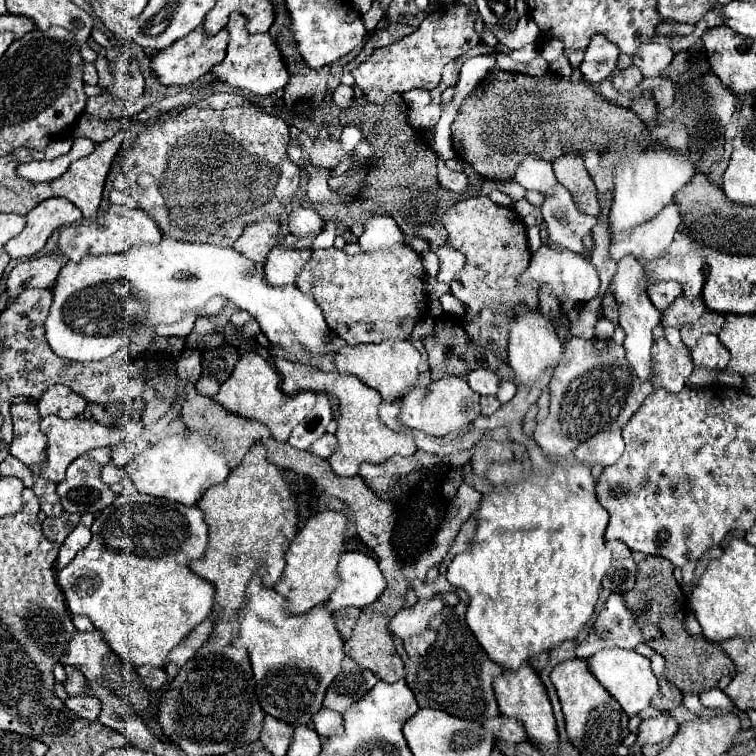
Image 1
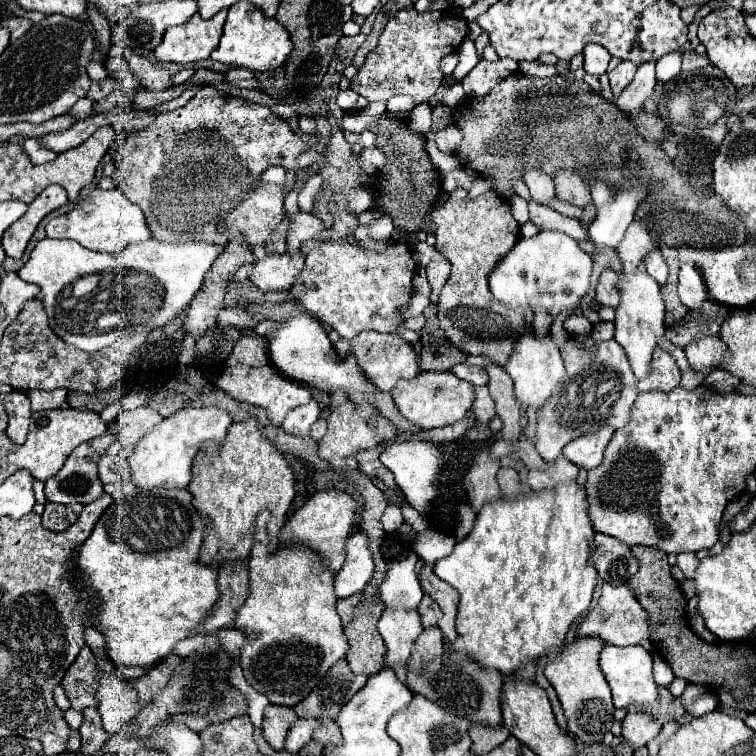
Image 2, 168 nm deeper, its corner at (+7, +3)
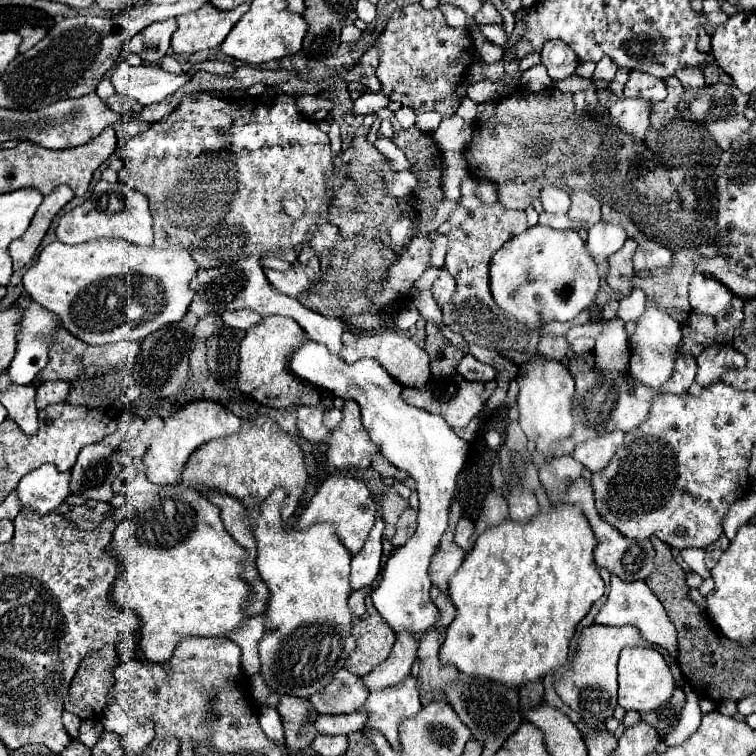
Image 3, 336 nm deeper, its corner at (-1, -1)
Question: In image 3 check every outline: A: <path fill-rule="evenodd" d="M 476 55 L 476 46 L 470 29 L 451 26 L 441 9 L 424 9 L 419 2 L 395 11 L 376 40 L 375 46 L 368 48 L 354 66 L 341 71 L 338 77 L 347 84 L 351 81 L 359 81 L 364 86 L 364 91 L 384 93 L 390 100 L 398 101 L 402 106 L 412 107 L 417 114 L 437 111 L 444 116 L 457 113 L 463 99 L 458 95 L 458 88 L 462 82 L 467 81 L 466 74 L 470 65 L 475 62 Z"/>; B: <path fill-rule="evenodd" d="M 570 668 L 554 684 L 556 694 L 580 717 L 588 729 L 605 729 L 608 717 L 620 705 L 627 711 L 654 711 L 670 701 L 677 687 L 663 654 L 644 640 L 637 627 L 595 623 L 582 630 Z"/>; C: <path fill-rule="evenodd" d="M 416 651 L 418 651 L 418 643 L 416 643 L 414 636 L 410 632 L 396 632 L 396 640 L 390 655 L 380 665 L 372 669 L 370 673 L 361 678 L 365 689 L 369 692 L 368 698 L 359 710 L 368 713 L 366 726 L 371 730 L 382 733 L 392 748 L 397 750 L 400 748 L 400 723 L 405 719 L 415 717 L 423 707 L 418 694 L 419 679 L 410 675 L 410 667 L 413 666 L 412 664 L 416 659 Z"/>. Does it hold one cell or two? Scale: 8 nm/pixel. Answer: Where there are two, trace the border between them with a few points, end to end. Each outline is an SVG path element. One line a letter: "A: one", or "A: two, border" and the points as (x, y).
A: two, border (375, 46), (379, 51), (379, 58), (374, 74), (381, 85), (381, 91)
B: two, border (649, 645), (628, 645), (619, 653), (616, 664), (618, 704)
C: two, border (409, 675), (396, 684), (369, 692)

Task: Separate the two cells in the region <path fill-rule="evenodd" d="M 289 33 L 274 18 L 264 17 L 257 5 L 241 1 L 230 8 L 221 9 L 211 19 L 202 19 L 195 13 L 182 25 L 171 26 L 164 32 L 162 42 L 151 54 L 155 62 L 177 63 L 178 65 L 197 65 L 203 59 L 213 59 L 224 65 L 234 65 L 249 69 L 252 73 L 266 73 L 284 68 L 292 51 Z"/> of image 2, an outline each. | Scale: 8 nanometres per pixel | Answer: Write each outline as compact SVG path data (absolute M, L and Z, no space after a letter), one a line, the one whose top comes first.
M241 1L234 3L227 9L220 44L211 53L210 59L224 65L246 68L255 74L266 73L284 68L292 48L292 40L286 28L277 23L274 18L264 17L259 7L254 3Z
M221 9L211 19L202 19L195 13L186 23L171 26L164 32L160 45L154 48L152 59L160 64L191 66L210 58L220 44L226 17L226 9Z

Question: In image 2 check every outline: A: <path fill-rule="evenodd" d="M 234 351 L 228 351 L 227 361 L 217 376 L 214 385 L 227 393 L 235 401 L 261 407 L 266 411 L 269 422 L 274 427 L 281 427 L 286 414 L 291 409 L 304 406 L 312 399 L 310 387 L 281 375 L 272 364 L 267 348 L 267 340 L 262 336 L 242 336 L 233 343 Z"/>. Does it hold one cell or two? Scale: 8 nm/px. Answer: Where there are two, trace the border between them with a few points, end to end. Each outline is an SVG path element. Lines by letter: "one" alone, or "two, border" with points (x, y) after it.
A: one

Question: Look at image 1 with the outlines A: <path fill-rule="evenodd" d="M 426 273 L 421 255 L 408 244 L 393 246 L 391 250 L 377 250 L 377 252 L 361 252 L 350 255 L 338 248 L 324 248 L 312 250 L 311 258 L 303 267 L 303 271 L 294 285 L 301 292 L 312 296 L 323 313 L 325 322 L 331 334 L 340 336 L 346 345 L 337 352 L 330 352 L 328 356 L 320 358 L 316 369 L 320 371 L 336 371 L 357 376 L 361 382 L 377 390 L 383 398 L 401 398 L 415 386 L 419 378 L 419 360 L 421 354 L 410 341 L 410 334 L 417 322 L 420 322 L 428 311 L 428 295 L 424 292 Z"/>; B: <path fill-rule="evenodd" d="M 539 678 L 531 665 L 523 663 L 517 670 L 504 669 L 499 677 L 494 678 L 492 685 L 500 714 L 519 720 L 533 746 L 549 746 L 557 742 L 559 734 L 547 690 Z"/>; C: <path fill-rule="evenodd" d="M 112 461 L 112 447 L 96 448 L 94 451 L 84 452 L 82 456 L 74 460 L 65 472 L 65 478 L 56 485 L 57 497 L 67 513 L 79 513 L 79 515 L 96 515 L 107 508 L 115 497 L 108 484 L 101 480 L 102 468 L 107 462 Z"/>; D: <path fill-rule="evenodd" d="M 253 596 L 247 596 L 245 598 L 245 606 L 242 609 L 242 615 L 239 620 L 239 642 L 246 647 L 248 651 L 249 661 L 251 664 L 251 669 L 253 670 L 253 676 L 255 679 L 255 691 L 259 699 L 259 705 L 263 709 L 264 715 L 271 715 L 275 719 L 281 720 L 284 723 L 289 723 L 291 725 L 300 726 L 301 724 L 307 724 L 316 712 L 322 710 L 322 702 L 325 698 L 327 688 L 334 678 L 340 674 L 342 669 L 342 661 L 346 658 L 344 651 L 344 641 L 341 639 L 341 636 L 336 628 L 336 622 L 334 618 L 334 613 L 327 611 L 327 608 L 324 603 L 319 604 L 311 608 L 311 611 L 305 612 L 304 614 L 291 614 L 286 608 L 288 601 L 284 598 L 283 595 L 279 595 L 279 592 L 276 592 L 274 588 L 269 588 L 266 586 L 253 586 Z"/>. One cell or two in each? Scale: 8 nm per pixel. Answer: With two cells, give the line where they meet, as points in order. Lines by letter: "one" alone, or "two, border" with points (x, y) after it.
A: two, border (409, 340), (390, 338), (377, 343), (369, 342), (346, 345)
B: one
C: one
D: one

